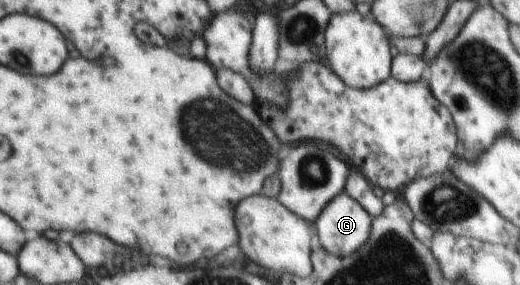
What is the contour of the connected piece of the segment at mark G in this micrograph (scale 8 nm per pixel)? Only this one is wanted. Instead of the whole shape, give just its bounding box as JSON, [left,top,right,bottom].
[315,193,371,256]

